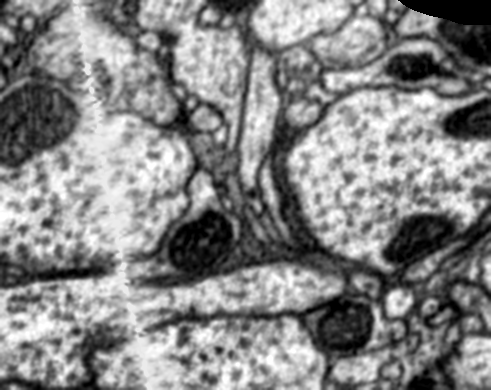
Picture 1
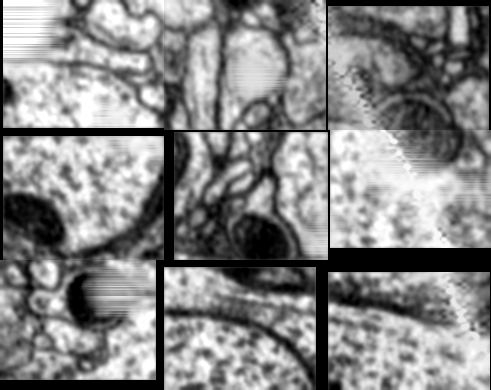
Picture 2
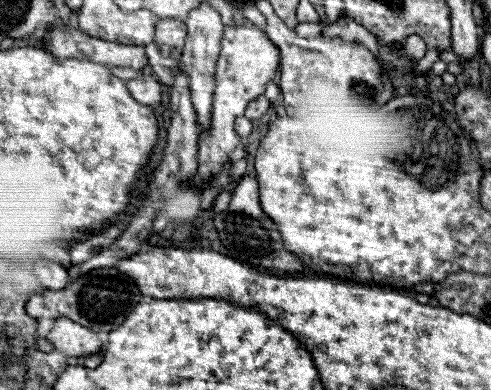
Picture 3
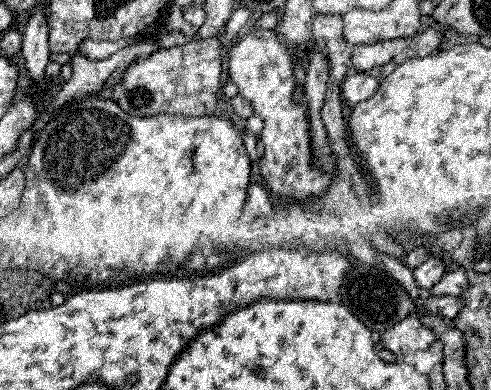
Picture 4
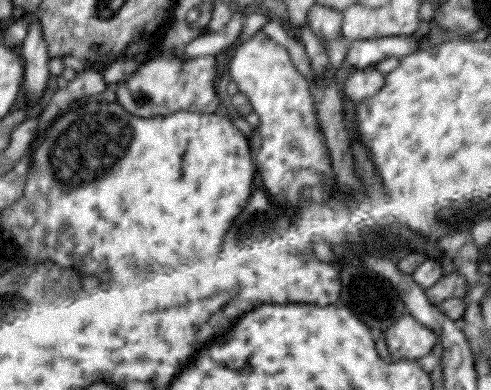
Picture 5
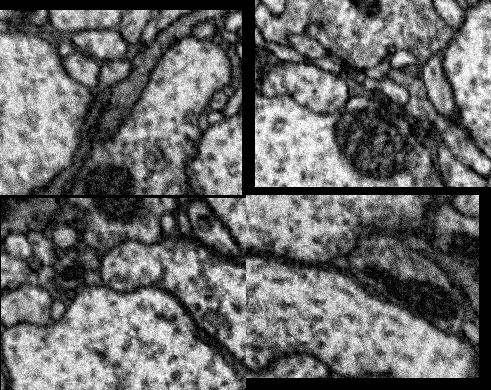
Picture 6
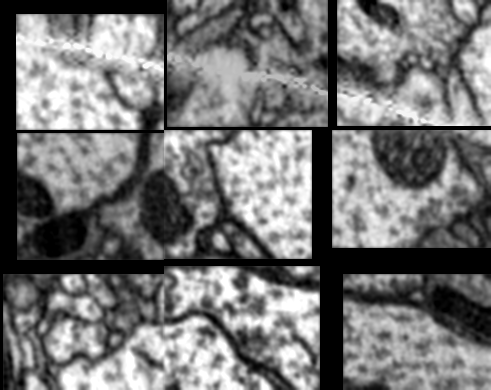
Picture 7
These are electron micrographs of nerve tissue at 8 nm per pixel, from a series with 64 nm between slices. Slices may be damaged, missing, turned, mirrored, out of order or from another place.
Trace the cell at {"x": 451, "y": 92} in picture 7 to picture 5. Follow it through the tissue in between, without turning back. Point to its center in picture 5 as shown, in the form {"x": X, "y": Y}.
{"x": 33, "y": 50}

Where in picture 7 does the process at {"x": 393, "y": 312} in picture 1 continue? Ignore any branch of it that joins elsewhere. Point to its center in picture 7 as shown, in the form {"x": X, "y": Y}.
{"x": 73, "y": 282}

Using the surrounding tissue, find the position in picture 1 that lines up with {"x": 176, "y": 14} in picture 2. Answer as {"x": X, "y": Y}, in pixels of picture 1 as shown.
{"x": 293, "y": 26}

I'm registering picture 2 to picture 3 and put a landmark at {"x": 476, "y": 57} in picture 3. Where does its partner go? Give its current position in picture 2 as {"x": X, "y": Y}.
{"x": 470, "y": 56}

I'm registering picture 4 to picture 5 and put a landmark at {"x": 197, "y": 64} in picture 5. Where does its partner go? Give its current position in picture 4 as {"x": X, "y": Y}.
{"x": 198, "y": 66}

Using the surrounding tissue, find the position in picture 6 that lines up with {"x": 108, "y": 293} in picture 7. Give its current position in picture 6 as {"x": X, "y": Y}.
{"x": 55, "y": 257}

